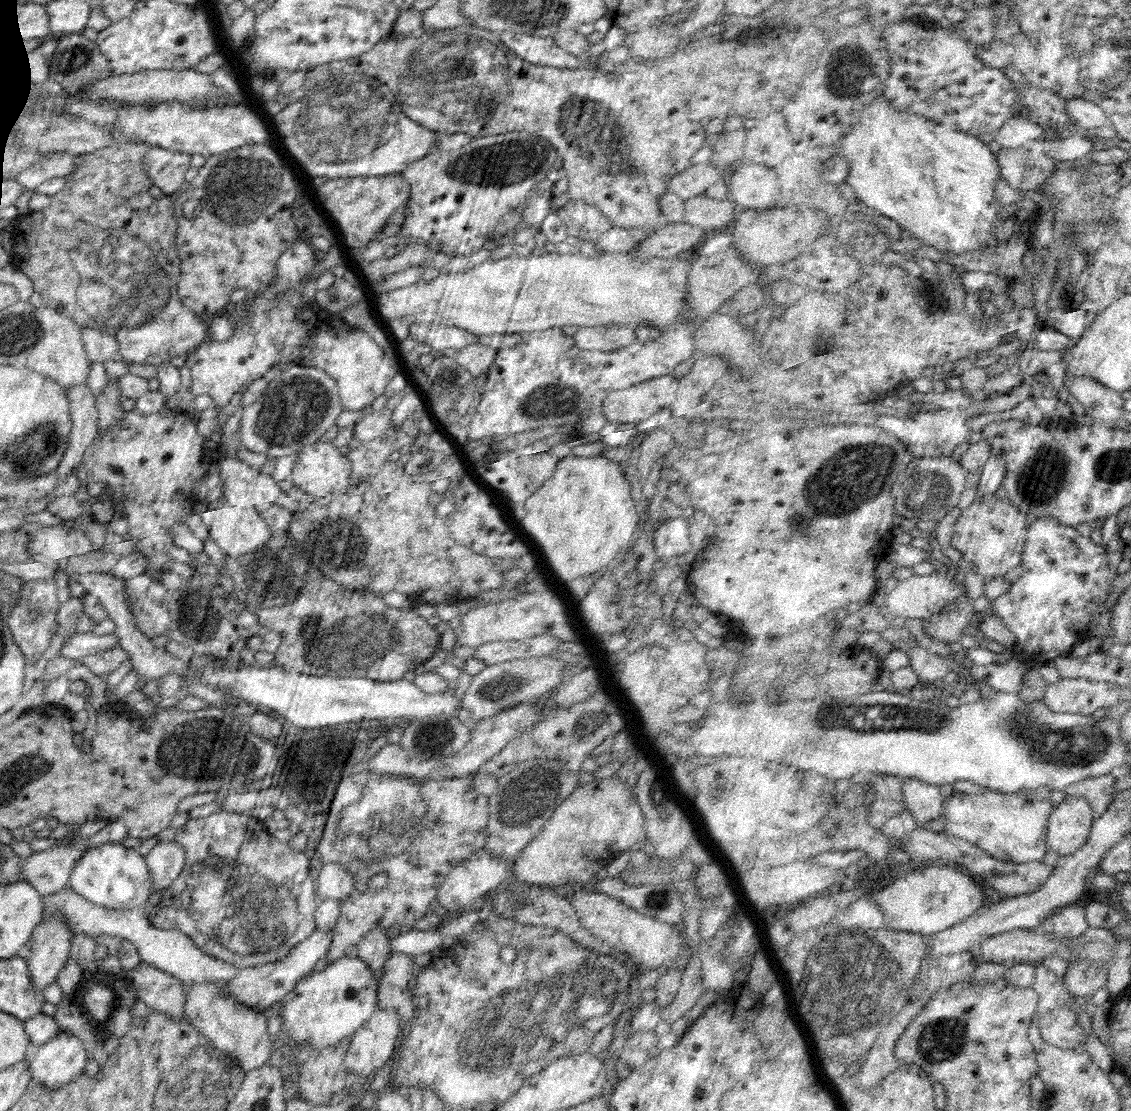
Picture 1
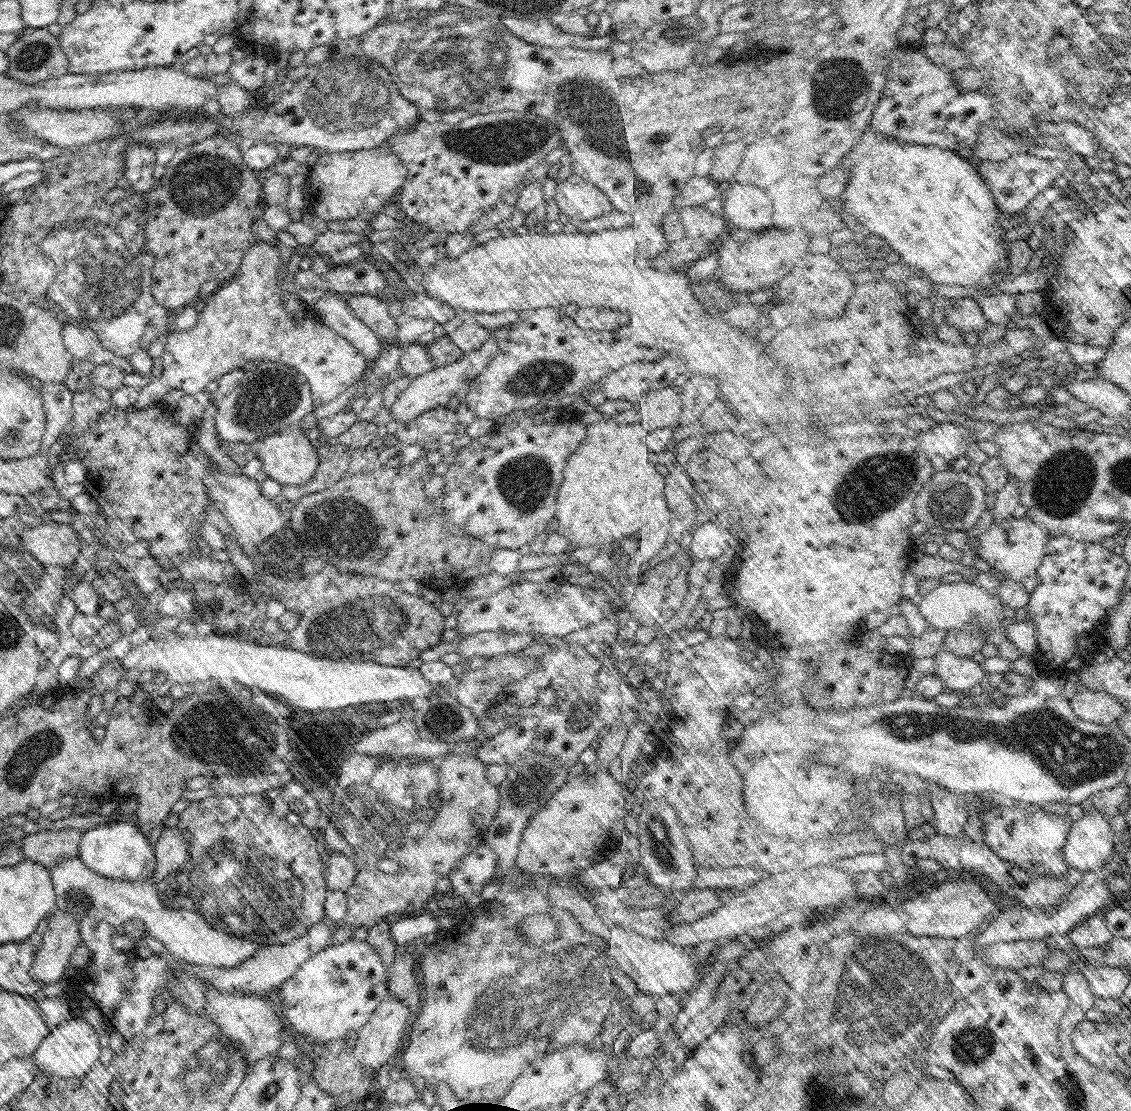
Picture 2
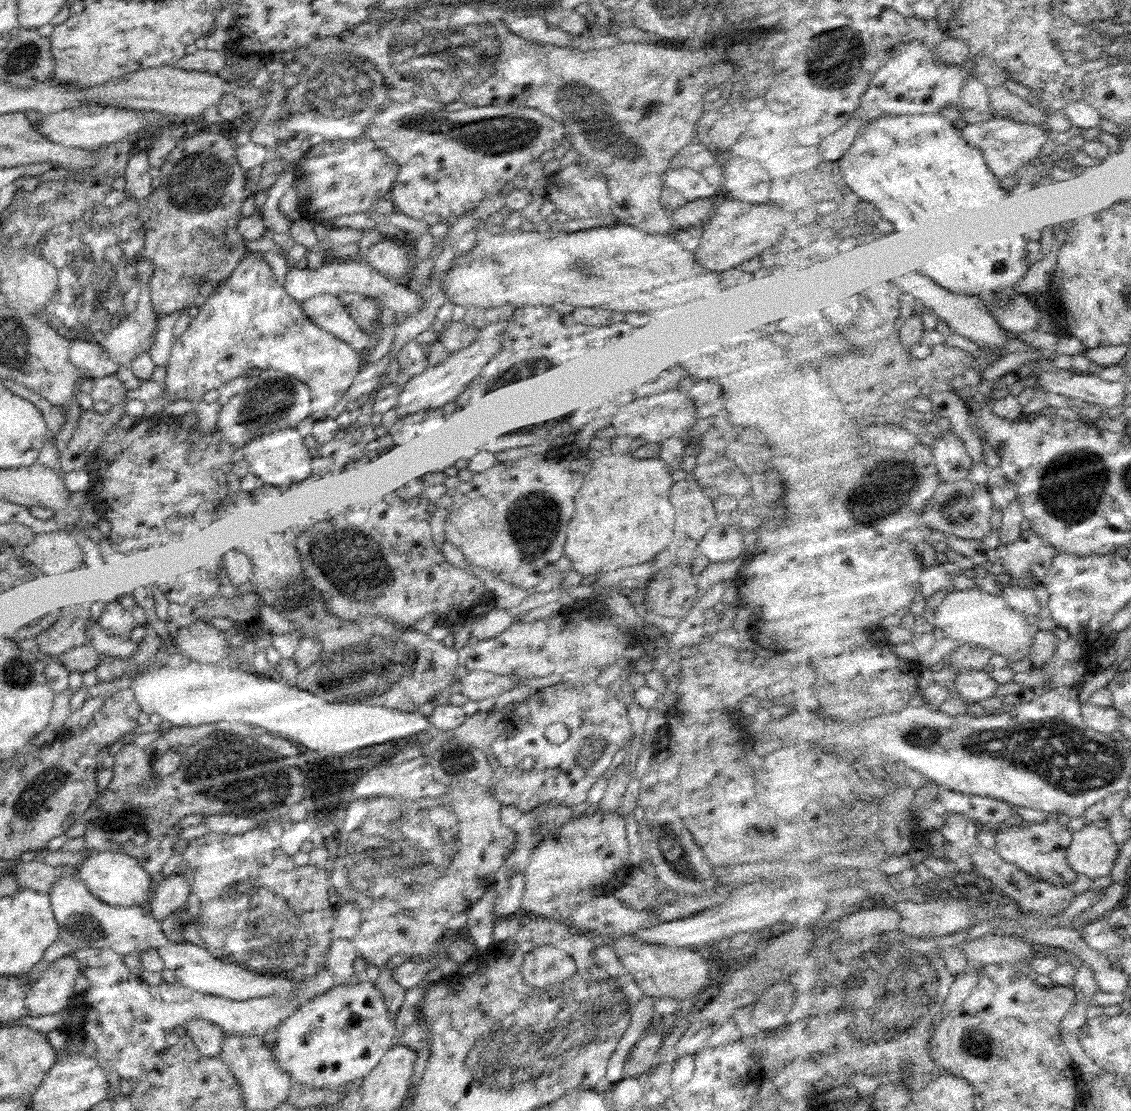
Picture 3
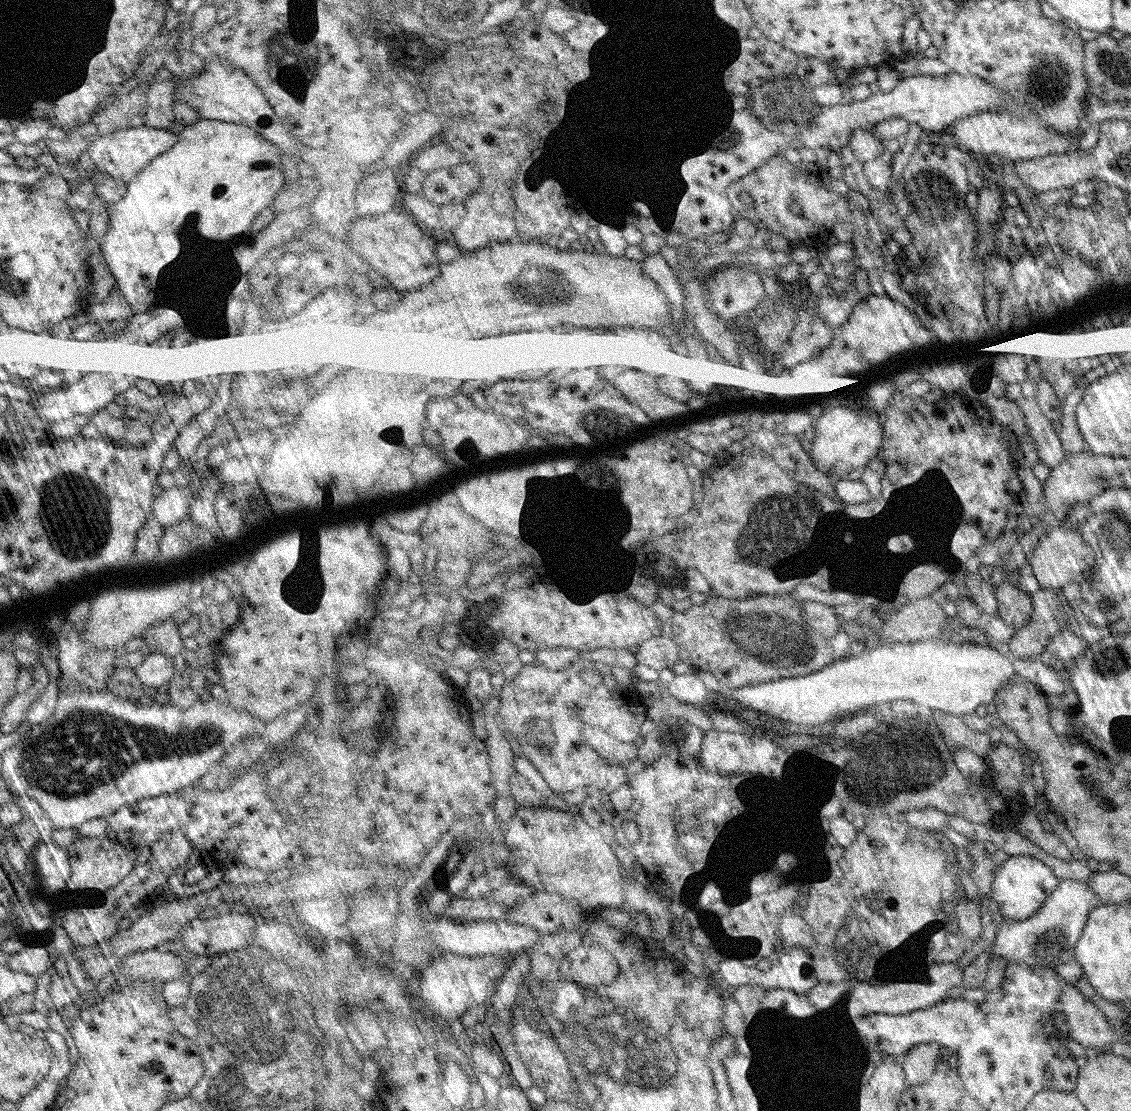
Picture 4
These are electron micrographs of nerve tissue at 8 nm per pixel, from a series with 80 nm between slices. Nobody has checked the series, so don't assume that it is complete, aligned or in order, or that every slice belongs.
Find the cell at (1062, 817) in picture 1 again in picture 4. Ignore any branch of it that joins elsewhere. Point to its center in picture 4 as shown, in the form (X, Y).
(49, 869)

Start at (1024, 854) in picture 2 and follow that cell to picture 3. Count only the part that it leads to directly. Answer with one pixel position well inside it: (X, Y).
(1038, 849)

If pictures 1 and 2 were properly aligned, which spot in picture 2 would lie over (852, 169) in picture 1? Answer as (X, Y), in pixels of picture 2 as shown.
(841, 188)

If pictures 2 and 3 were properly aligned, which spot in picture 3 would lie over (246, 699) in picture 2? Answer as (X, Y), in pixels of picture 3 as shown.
(255, 740)

